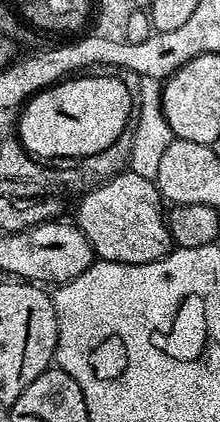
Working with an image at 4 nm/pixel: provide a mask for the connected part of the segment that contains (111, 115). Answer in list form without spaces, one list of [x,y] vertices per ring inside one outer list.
[[[80,74],[75,78],[61,80],[52,88],[43,88],[23,105],[19,113],[19,138],[25,152],[36,158],[42,156],[72,156],[83,158],[93,156],[106,150],[130,124],[134,107],[128,89],[120,80],[119,75],[92,76],[96,74]]]

